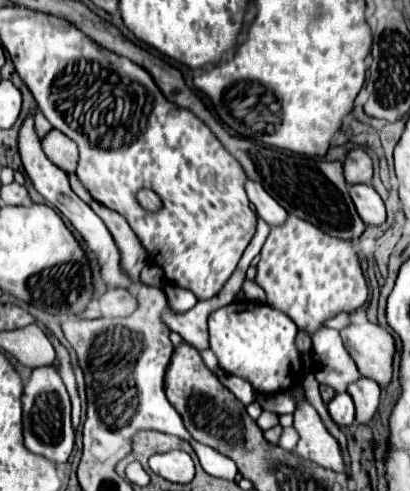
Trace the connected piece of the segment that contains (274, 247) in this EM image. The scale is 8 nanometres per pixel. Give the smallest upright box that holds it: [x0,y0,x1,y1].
[254,216,368,334]

